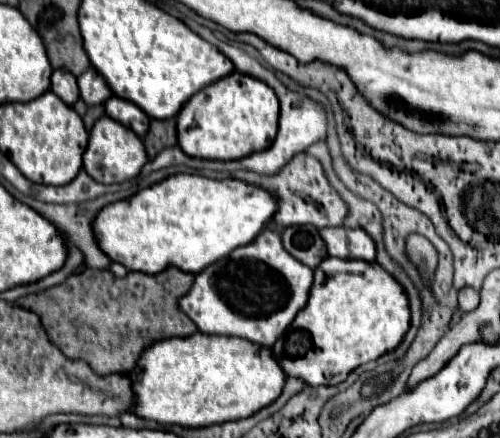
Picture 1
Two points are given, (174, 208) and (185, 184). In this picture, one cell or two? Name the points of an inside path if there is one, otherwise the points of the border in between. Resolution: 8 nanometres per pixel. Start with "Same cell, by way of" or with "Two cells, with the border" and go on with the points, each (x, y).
Same cell, by way of (177, 196)

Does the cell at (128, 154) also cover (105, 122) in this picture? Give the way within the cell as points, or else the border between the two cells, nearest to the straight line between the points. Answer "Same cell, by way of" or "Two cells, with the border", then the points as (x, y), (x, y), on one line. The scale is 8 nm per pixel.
Same cell, by way of (112, 145)

